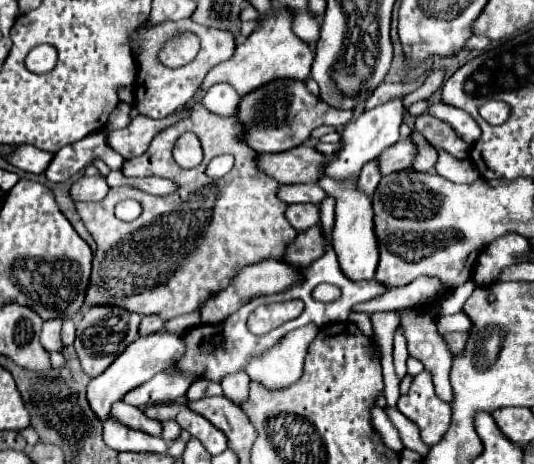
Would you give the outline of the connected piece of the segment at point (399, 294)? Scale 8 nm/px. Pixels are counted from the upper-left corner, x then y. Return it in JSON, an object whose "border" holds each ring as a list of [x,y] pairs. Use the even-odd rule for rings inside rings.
{"border":[[[419,277],[413,283],[405,285],[405,287],[395,287],[385,291],[383,295],[365,301],[365,303],[357,303],[353,307],[353,311],[365,311],[365,313],[377,313],[377,311],[393,311],[397,307],[413,307],[413,305],[421,305],[423,301],[431,301],[437,299],[441,293],[441,285],[439,279],[433,277]]]}

